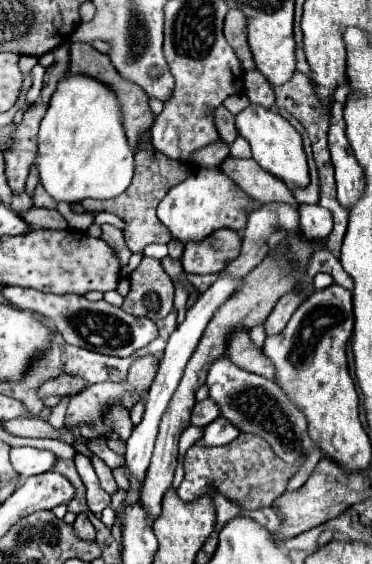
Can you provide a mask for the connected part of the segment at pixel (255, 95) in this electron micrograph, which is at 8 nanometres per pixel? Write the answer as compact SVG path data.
M252 69L252 71L246 71L244 73L244 85L246 85L246 97L252 101L252 103L258 103L266 109L274 107L274 91L272 91L272 85L268 83L268 79L258 71L258 69Z

